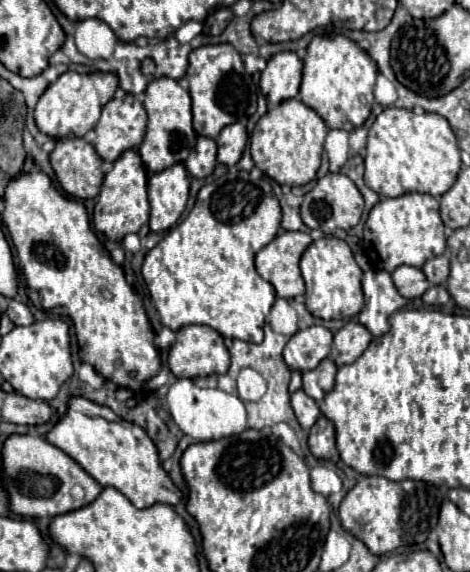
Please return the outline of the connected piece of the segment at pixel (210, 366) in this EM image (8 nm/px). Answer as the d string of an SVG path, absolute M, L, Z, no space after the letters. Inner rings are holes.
M186 325L176 331L176 341L168 353L168 367L176 377L206 377L226 373L228 349L218 331L206 325Z

